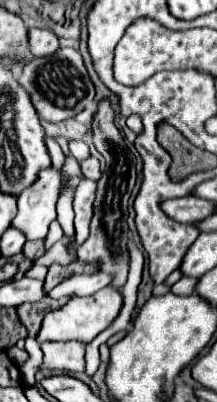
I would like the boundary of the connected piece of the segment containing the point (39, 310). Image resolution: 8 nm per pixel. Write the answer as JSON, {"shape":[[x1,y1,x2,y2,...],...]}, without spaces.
{"shape":[[40,299,38,303,24,303,18,307,18,317,22,321,22,325,28,329,28,337,36,337,38,329,40,329,40,323,44,319,44,315,48,311,54,311,54,309,60,309,68,299]]}

